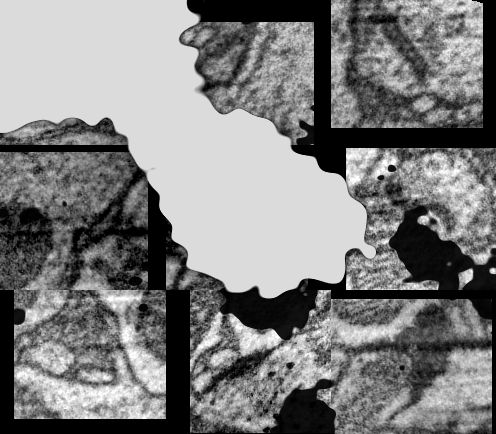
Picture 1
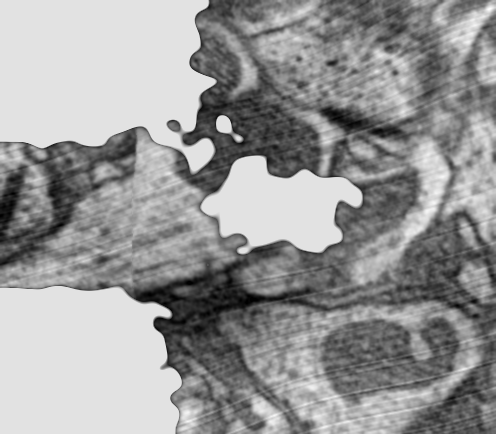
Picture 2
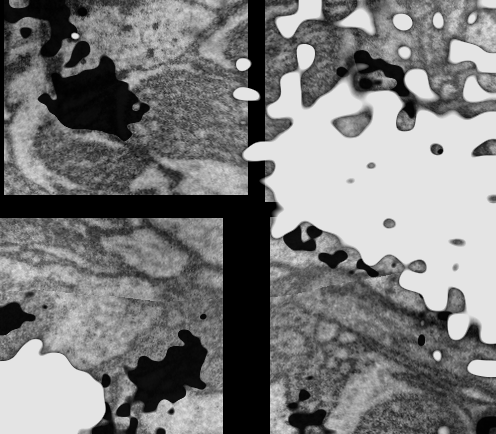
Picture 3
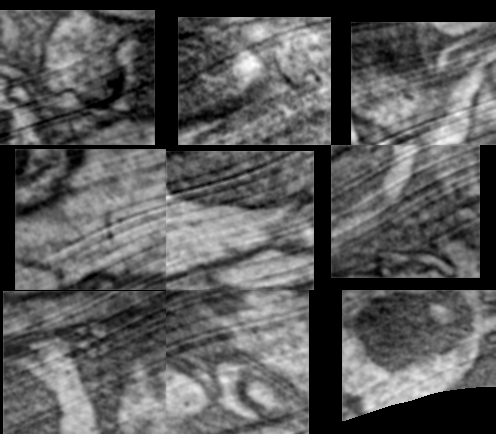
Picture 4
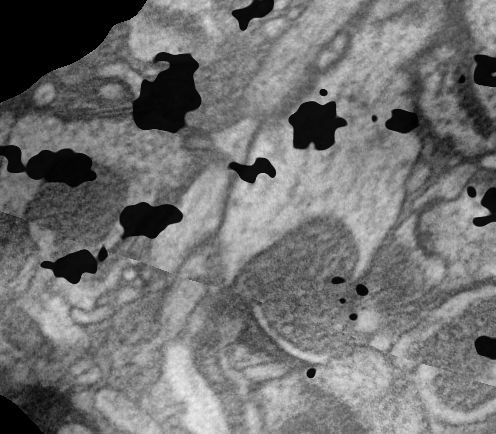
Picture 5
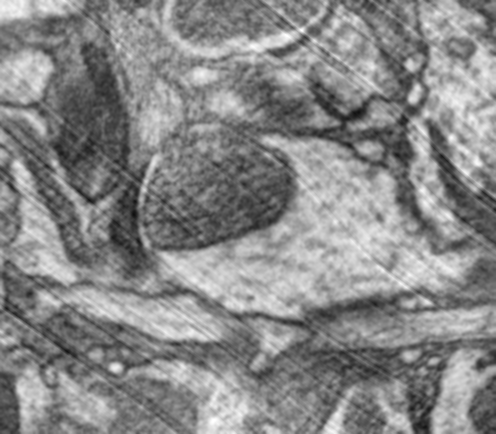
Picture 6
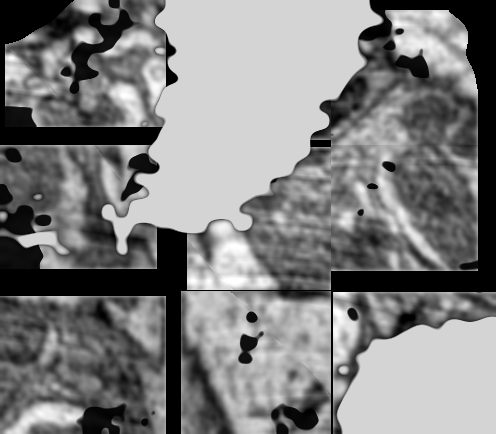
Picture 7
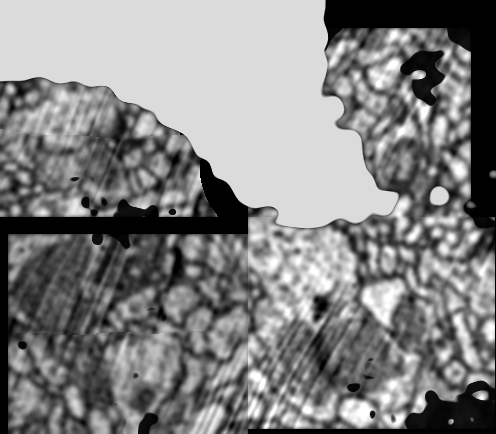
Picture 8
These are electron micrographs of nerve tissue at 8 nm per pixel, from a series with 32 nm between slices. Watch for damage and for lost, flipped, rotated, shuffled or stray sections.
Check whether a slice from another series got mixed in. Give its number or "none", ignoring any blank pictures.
8

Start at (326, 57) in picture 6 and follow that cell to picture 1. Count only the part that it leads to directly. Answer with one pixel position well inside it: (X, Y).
(447, 180)

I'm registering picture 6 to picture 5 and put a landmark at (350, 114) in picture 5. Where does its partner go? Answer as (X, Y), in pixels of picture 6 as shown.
(376, 259)

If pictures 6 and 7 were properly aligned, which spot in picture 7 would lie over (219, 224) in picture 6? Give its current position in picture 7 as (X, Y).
(277, 253)

